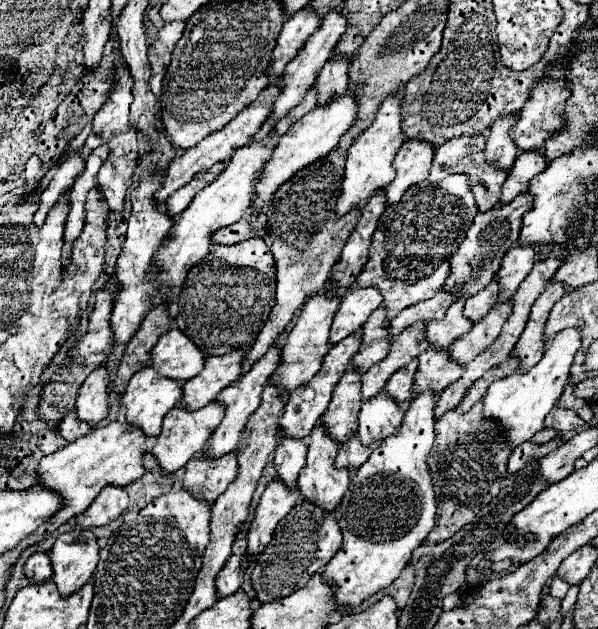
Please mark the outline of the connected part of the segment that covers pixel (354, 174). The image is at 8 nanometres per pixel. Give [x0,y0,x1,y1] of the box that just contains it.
[337,94,405,214]

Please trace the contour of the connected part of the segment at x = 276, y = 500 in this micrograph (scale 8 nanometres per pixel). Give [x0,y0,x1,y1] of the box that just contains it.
[247,478,301,554]

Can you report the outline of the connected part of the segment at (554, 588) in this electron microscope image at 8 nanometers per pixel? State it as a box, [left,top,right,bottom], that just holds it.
[549,576,569,598]

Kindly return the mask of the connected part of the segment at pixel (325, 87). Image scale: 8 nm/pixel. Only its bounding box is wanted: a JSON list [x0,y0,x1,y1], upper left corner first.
[315,50,351,104]

